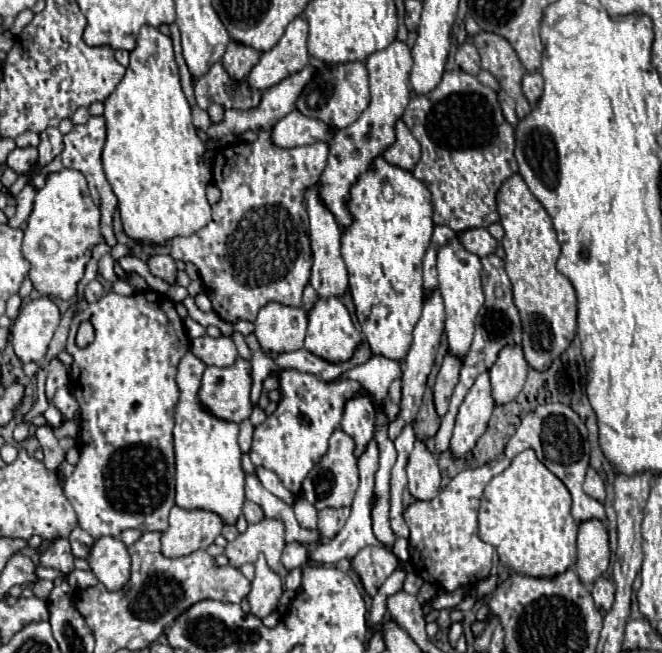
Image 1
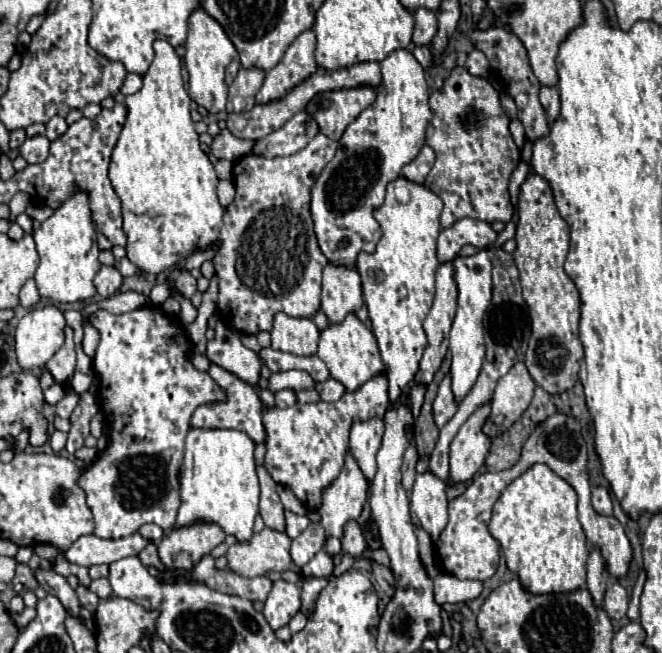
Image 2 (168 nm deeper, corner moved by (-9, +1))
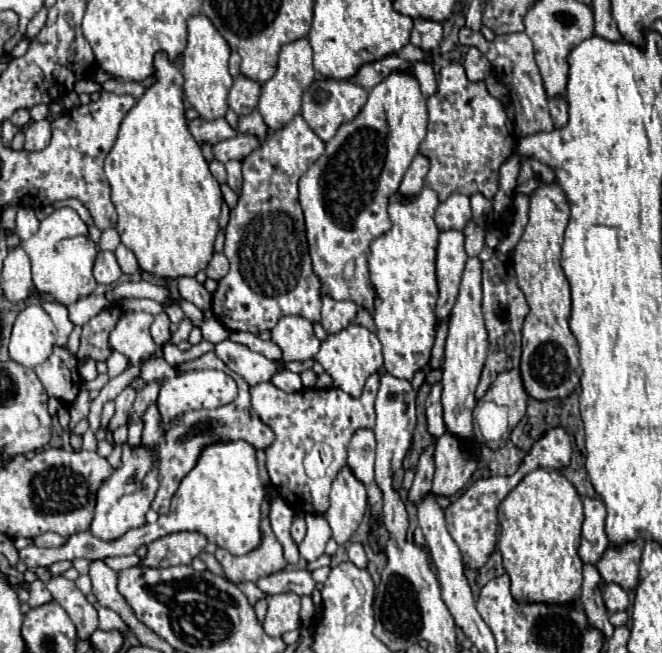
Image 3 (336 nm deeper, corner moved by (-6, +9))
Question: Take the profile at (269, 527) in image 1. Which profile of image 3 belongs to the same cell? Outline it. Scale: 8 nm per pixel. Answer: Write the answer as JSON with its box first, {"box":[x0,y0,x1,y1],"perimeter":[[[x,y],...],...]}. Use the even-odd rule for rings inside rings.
{"box":[215,519,287,583],"perimeter":[[[267,519],[261,521],[261,533],[263,533],[261,545],[241,557],[237,557],[221,547],[215,551],[215,557],[221,563],[225,577],[229,581],[233,581],[233,583],[253,581],[255,583],[257,579],[277,573],[287,567],[287,561],[283,557],[283,545],[275,539]]]}

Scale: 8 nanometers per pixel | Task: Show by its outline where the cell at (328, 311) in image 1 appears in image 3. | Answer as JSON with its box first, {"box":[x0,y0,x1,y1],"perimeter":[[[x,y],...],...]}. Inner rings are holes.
{"box":[315,323,383,397],"perimeter":[[[351,323],[349,327],[327,335],[327,339],[321,343],[321,349],[319,349],[315,361],[319,361],[323,365],[323,369],[333,377],[335,387],[343,389],[345,393],[349,393],[353,397],[359,397],[367,377],[371,373],[377,373],[383,367],[381,343],[375,333],[371,333],[369,329],[365,329],[357,323]]]}

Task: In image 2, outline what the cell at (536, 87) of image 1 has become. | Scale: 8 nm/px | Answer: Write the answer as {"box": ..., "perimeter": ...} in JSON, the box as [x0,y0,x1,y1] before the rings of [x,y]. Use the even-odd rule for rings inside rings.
{"box":[540,87,560,121],"perimeter":[[[542,87],[540,89],[540,103],[550,121],[556,121],[560,115],[560,93],[556,87]]]}

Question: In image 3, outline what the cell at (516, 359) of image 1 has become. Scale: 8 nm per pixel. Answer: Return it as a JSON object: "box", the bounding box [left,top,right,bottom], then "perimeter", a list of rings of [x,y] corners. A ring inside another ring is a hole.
{"box":[483,369,529,429],"perimeter":[[[519,369],[499,373],[483,399],[493,401],[495,405],[505,405],[509,409],[509,429],[513,429],[525,415],[525,405],[529,399]]]}

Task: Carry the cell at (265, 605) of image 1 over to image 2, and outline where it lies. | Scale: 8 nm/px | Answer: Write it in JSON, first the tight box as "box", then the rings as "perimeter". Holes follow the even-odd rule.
{"box":[262,581,300,631],"perimeter":[[[276,581],[262,611],[272,631],[288,625],[288,621],[298,611],[300,611],[300,587],[286,581]]]}

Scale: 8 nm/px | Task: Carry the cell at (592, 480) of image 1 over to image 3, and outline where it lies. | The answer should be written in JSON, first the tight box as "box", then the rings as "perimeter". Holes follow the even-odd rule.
{"box":[579,497,609,563],"perimeter":[[[585,497],[583,505],[585,505],[585,521],[583,521],[579,555],[585,563],[597,563],[601,553],[609,545],[607,533],[605,533],[607,509],[603,507],[603,501],[599,497]]]}

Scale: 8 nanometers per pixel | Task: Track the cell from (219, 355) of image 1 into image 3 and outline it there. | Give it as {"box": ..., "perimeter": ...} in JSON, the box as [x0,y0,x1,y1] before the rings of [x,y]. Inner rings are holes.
{"box":[215,339,281,387],"perimeter":[[[231,339],[217,343],[215,353],[231,371],[241,375],[251,387],[269,381],[275,373],[281,371],[279,361],[271,361],[261,353],[255,353],[249,347],[243,347],[241,343],[235,343]]]}

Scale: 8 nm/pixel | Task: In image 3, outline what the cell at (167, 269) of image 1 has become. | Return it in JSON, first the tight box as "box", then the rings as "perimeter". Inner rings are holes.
{"box":[177,277,211,309],"perimeter":[[[179,277],[177,279],[179,295],[191,303],[195,303],[199,309],[211,307],[211,293],[205,291],[205,287],[195,277]]]}

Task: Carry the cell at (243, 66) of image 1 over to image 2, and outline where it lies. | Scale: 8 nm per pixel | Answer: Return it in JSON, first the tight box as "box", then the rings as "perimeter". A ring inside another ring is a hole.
{"box":[226,69,266,113],"perimeter":[[[240,69],[234,83],[230,85],[226,111],[228,113],[250,111],[256,105],[254,95],[256,95],[258,87],[262,87],[264,75],[266,73],[262,69]]]}

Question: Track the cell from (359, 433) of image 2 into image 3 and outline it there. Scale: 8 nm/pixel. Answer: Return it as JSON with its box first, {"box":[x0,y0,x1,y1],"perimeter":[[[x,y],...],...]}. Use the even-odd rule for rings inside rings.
{"box":[347,429,375,485],"perimeter":[[[359,429],[351,437],[349,443],[349,459],[347,465],[351,467],[353,475],[363,483],[369,485],[373,481],[373,461],[375,461],[375,435],[371,429]]]}

